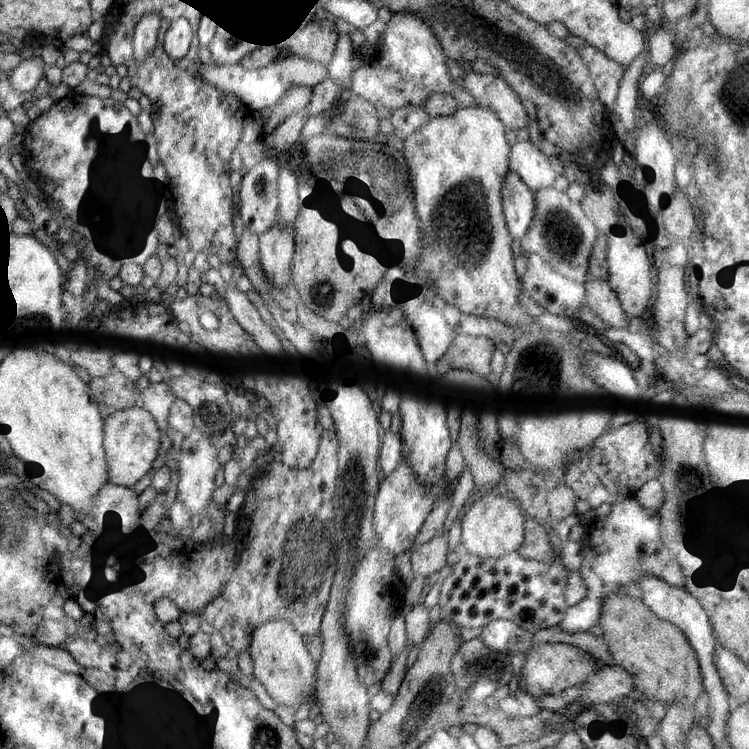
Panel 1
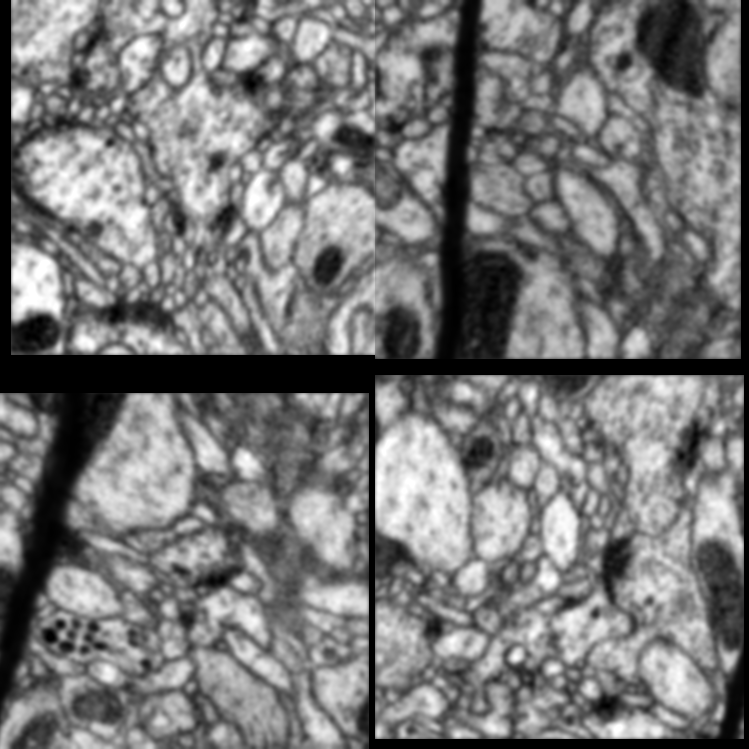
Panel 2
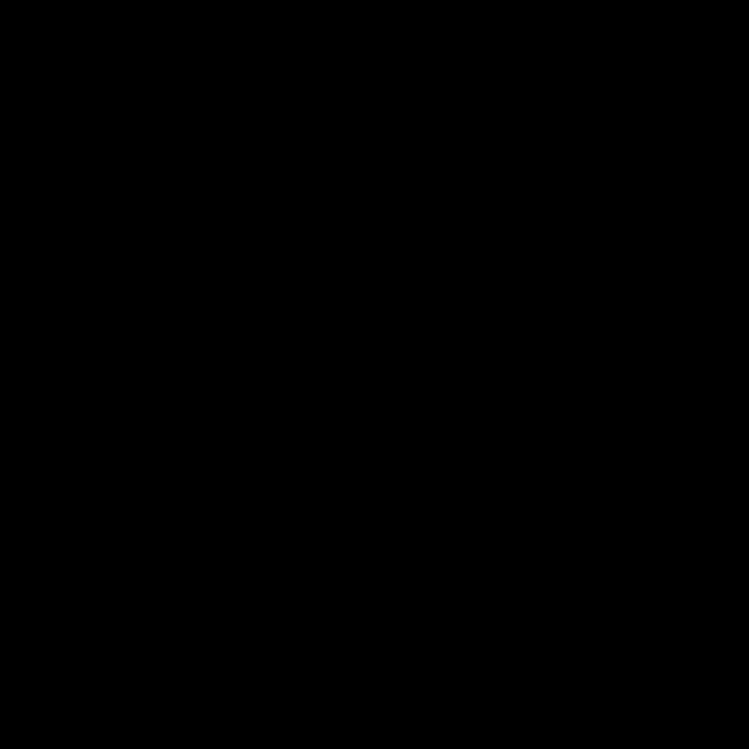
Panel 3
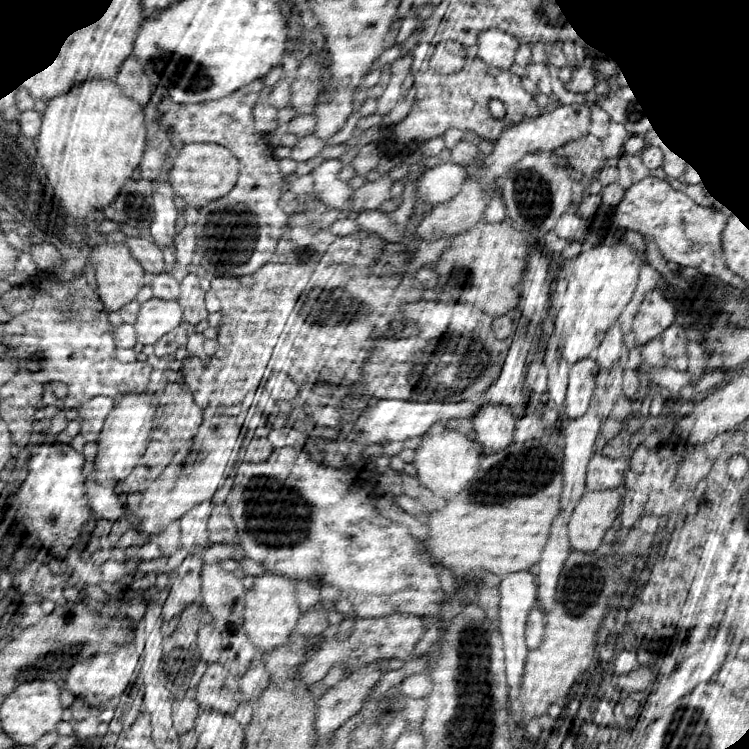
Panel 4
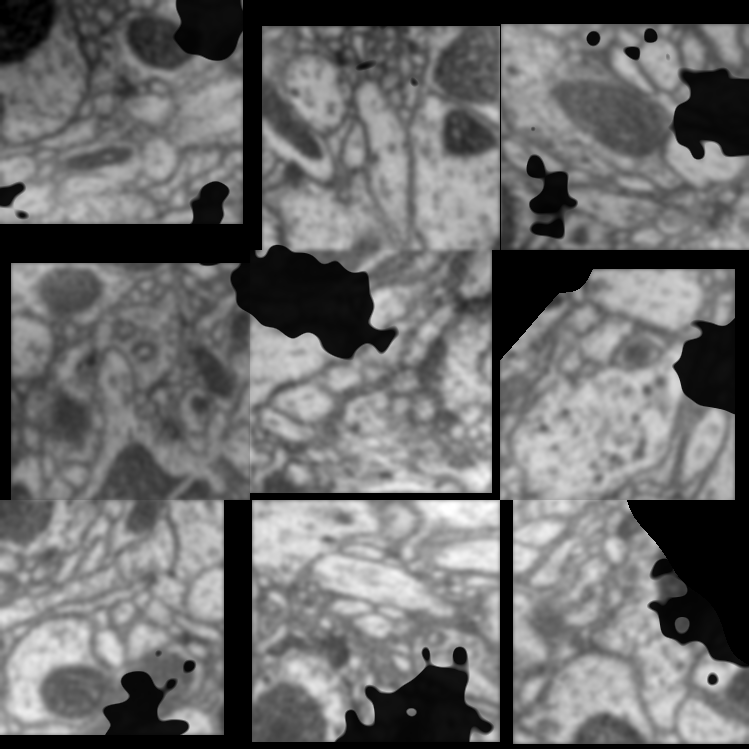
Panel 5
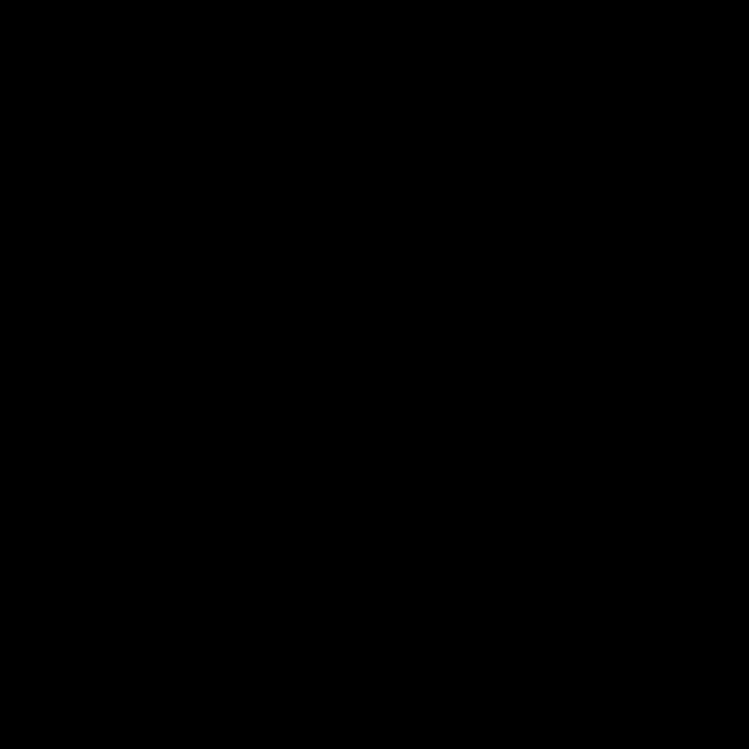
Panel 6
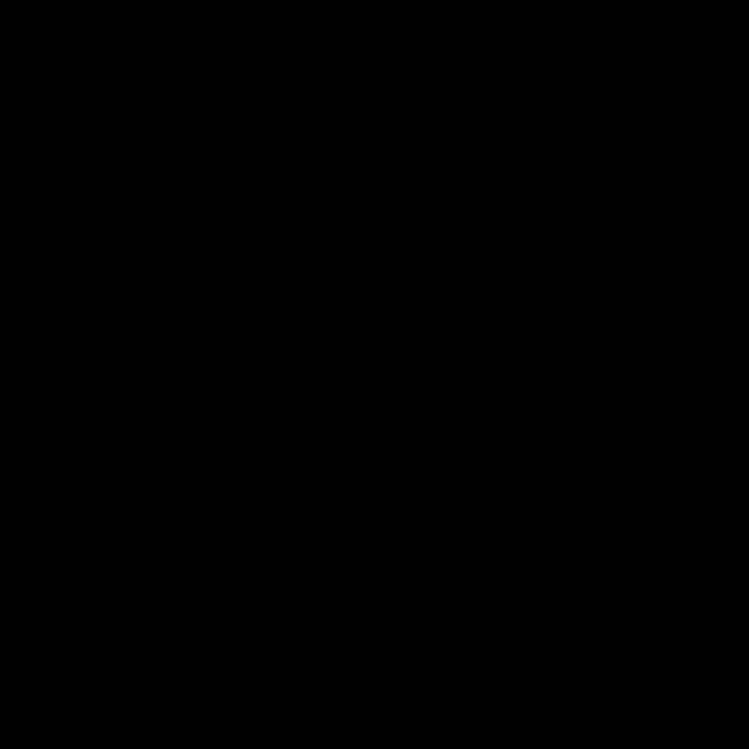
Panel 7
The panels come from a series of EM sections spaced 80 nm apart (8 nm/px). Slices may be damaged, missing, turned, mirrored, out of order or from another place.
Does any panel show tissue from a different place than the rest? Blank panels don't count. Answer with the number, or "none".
5

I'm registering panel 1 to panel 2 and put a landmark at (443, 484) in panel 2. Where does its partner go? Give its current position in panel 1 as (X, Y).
(71, 404)

